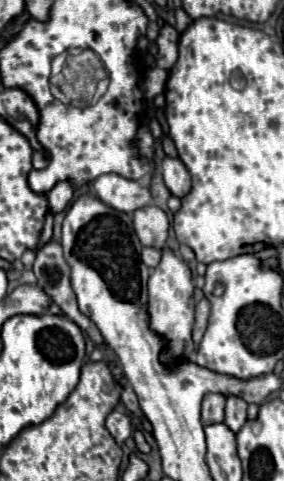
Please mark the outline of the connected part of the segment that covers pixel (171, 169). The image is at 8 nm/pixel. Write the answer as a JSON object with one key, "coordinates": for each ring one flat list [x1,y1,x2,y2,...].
{"coordinates":[[164,158,162,176,164,176,164,182,166,182,168,190,178,198,186,196,190,192,190,188,192,188,190,174,188,174,188,170,182,164,180,158]]}

